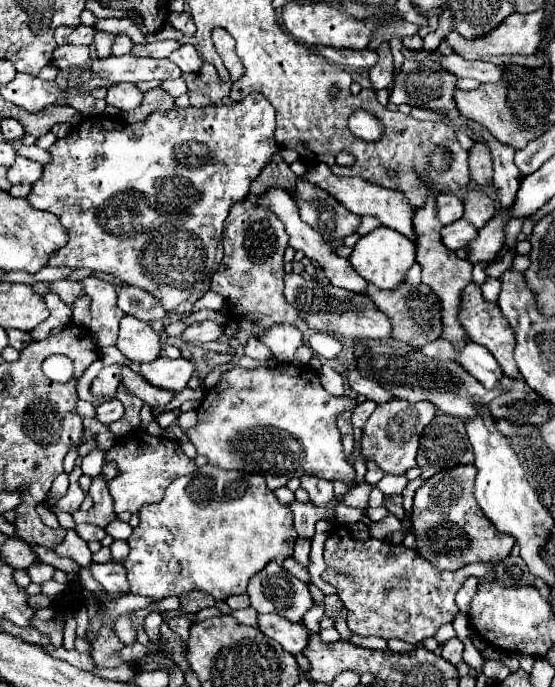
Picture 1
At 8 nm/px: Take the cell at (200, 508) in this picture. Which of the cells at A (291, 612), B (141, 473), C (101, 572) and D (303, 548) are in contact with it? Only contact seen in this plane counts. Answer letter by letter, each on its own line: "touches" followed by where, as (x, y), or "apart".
A: touches (260, 571)
B: touches (166, 489)
C: touches (126, 578)
D: touches (293, 546)

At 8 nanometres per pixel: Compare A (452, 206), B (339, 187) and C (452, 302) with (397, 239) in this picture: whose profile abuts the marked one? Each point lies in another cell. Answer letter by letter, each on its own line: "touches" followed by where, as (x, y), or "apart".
A: apart
B: touches (399, 232)
C: touches (415, 251)

